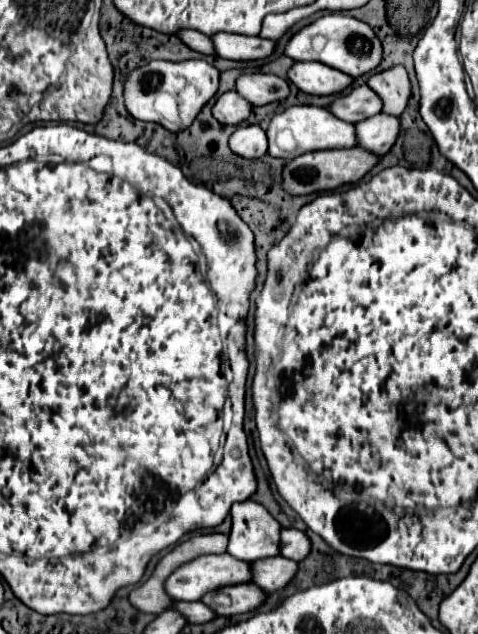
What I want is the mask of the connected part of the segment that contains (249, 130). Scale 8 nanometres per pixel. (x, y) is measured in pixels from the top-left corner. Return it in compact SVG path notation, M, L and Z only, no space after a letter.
M239 125L229 137L233 153L245 159L257 159L267 153L267 137L259 125Z

